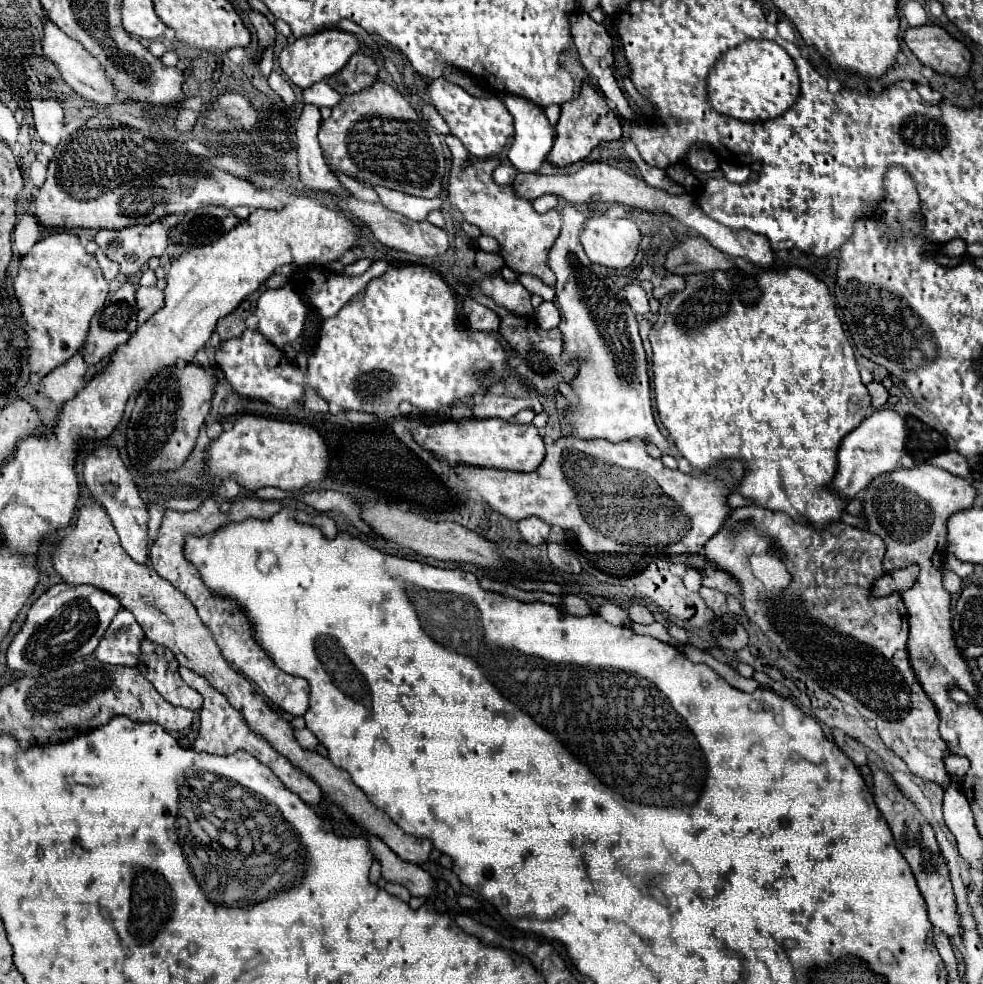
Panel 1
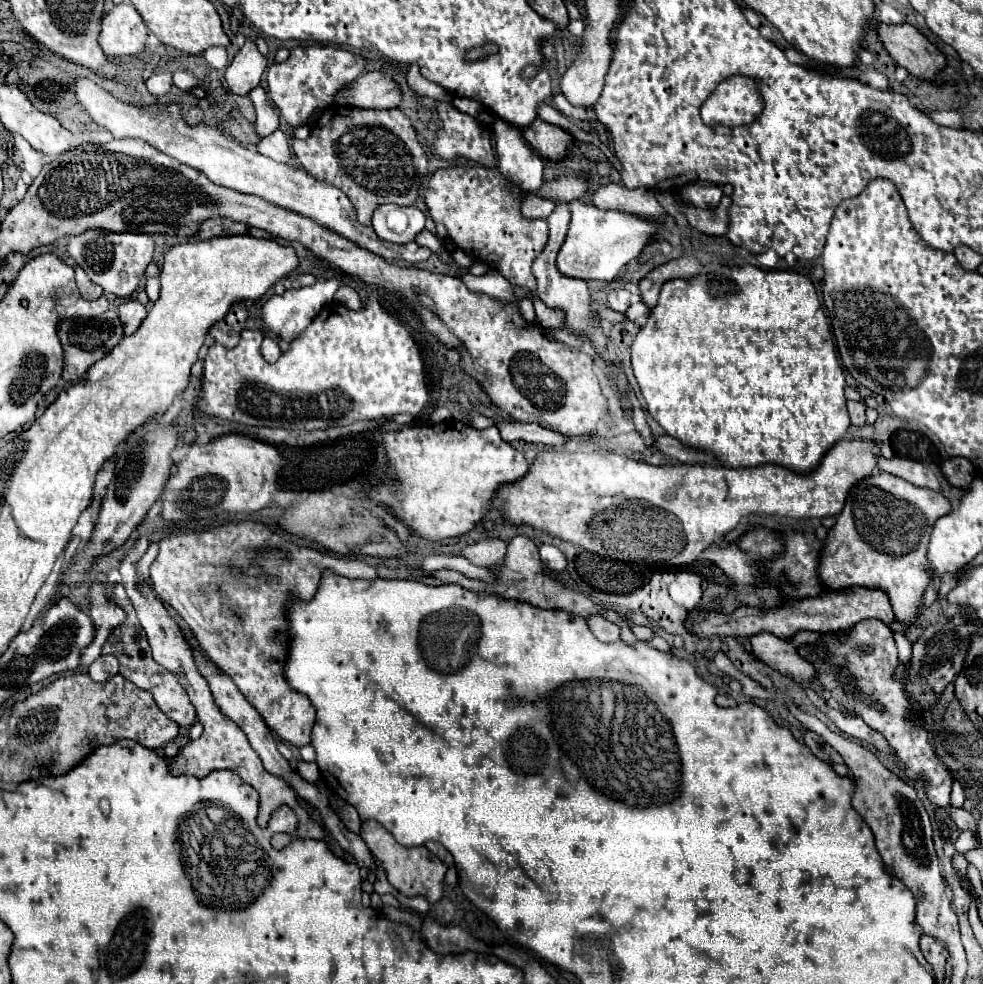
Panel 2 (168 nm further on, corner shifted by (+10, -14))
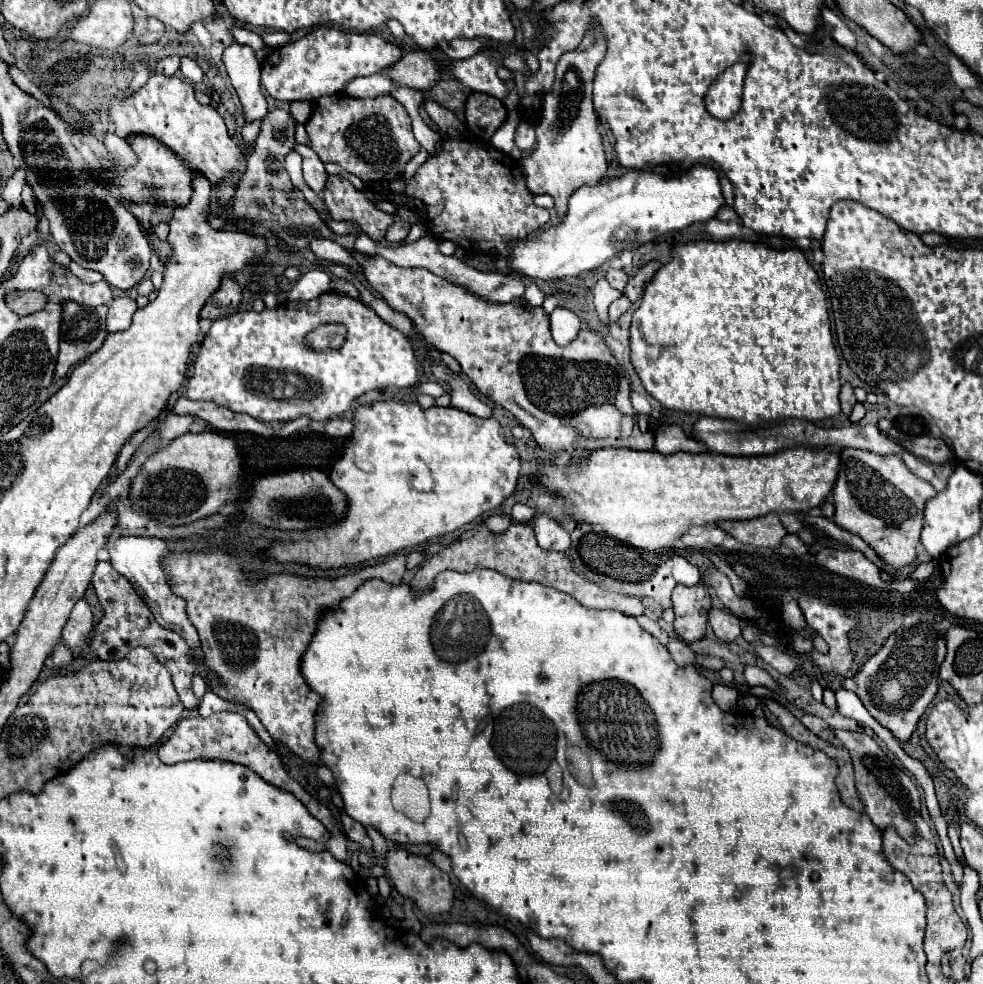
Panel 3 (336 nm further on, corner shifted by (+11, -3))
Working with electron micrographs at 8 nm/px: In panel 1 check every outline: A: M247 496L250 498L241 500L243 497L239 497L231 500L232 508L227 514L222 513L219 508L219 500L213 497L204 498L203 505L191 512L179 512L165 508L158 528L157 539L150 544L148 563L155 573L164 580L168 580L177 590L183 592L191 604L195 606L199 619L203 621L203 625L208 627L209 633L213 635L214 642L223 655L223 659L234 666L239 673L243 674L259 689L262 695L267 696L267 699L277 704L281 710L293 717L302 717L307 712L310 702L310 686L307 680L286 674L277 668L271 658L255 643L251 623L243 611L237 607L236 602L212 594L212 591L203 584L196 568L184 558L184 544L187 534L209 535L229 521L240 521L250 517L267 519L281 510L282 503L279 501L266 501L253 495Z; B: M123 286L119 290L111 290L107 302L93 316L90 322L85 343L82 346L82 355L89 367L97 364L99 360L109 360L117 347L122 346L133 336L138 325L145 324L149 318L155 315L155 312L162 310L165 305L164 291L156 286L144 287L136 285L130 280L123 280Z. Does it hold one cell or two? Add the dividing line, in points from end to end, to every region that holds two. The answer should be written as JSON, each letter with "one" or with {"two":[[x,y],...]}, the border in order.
{"A":"one","B":{"two":[[138,285],[134,293],[137,307],[136,321],[138,324]]}}

